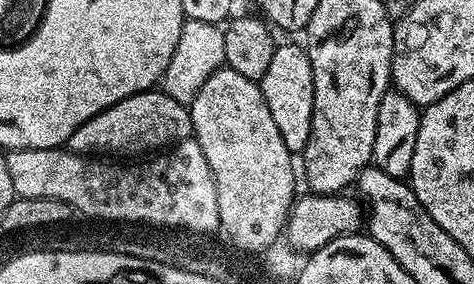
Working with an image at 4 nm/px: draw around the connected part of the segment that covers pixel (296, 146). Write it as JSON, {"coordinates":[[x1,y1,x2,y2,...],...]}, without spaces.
{"coordinates":[[278,44,275,55,271,58,271,64,267,66,267,75,263,75,259,84,263,99,267,103,267,111,271,111,271,119,275,119,279,135,283,135,283,143,287,143,290,153,304,154,307,139,311,139,311,115,315,95,309,54,300,44]]}

